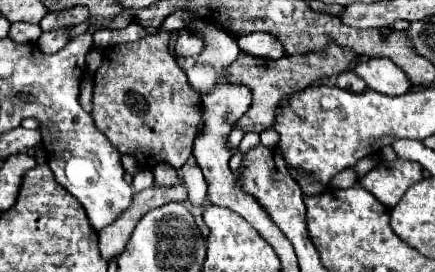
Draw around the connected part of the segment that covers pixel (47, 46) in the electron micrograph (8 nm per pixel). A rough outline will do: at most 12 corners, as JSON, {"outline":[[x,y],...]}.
{"outline":[[72,27],[46,31],[38,39],[44,53],[56,53],[70,41]]}

